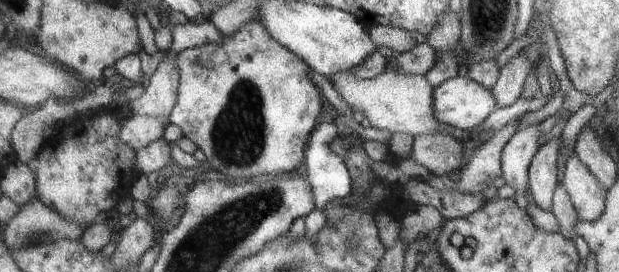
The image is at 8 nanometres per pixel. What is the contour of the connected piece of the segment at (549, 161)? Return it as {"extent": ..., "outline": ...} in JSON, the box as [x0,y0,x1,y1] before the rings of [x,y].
{"extent":[527,135,560,216],"outline":[[[560,135],[550,138],[538,147],[527,168],[528,191],[541,216],[549,216],[551,213],[551,197],[557,183],[555,165],[560,144]]]}

